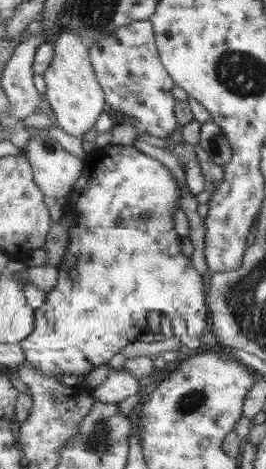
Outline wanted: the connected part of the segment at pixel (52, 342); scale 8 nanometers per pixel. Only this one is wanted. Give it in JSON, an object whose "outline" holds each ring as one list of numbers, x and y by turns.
{"outline":[[133,145,95,147,85,163,83,175,64,206,65,212,78,214,80,221,70,231,72,243,58,266,56,288,46,295,44,304,35,309,35,331,19,343,27,361,52,377,65,373,81,378,122,353,126,346,147,338,144,331,152,311,164,313,169,318,173,333,182,345,203,350,203,335,210,326,210,309,202,275,196,271,192,258,184,255,180,235,174,229,174,210,177,205,181,206,180,189,174,175,164,163]]}

